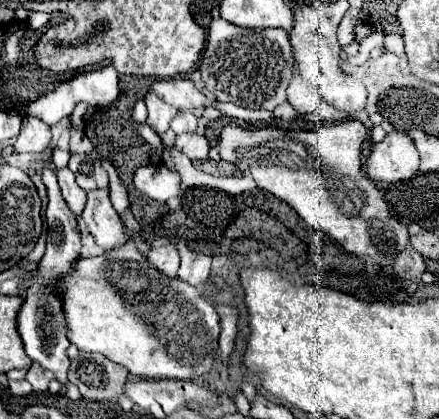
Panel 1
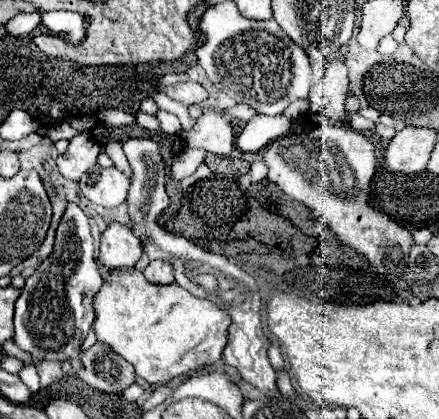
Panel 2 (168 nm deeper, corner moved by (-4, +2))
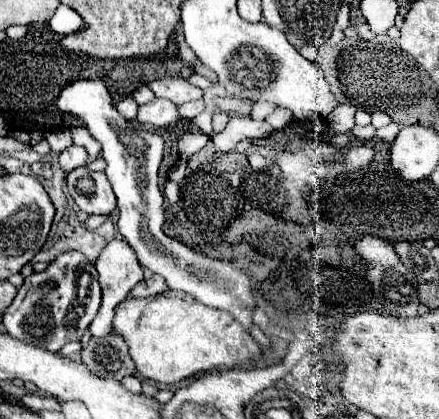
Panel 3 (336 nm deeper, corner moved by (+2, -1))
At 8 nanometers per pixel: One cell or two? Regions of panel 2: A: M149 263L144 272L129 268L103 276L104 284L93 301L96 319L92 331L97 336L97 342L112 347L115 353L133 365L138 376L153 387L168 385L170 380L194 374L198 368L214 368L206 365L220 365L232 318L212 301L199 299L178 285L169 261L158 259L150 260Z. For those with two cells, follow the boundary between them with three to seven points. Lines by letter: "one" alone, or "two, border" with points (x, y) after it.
A: two, border (143, 272), (143, 275), (153, 284), (174, 282)

